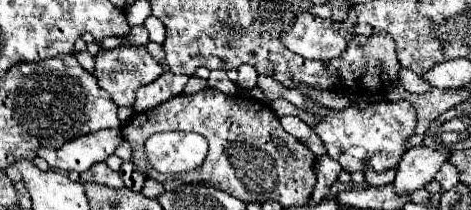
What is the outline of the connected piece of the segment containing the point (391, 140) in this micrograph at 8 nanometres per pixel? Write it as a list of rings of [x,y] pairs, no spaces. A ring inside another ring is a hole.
[[[308,101],[308,113],[322,115],[322,121],[314,127],[316,135],[328,149],[328,155],[336,159],[344,171],[364,171],[364,165],[370,163],[374,171],[382,173],[390,167],[398,165],[398,159],[406,153],[406,139],[416,129],[416,111],[408,101],[394,101],[394,103],[374,103],[366,109],[358,109],[350,105],[344,111],[332,111],[318,107],[316,103]]]

